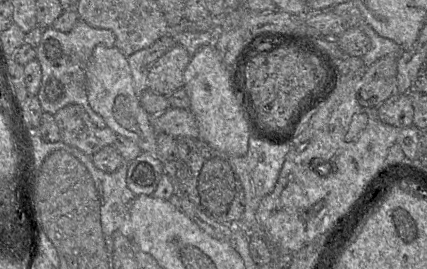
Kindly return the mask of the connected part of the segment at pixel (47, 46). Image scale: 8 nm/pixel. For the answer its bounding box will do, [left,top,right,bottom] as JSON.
[36,19,115,127]

